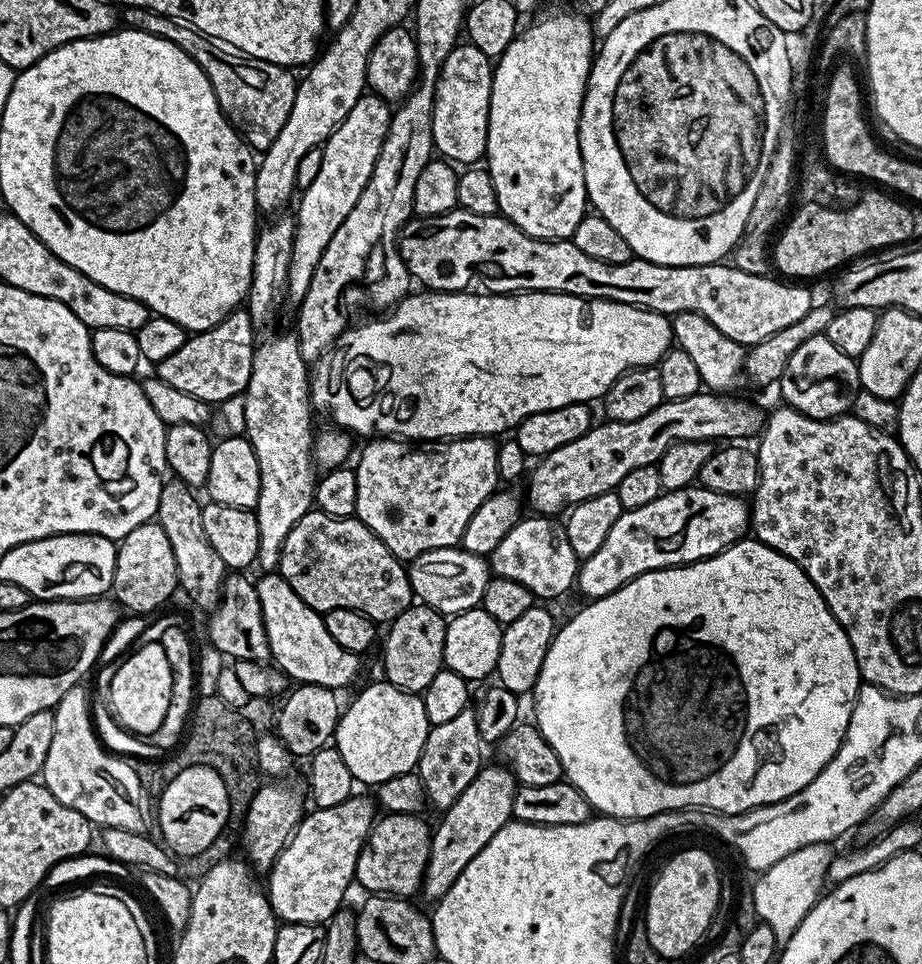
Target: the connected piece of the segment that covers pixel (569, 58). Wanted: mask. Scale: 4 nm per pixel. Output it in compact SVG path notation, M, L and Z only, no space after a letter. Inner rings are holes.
M552 12L525 27L492 69L486 167L498 194L499 215L539 240L571 238L589 207L580 153L580 111L594 59L594 40L592 44L589 17L576 12Z

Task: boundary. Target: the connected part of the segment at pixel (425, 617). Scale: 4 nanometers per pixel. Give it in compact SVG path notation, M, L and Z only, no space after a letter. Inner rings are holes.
M416 602L411 608L402 610L398 618L394 618L386 628L388 633L383 633L382 644L384 640L384 676L383 679L389 684L398 686L407 692L423 694L426 686L434 682L434 674L438 674L444 668L444 647L446 646L446 630L448 629L448 620L438 610L430 606Z

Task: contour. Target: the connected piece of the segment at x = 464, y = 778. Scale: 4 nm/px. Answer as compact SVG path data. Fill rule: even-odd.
M473 707L462 710L448 722L434 724L429 727L428 737L422 746L418 771L424 787L424 794L429 805L437 810L454 806L454 802L462 795L462 790L474 782L485 763L485 745L478 734L476 712Z

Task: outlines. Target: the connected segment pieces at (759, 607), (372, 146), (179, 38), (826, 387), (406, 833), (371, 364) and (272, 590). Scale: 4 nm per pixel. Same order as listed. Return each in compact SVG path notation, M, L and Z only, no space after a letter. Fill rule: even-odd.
M745 538L736 541L729 548L723 548L716 556L697 560L694 564L682 564L675 568L642 574L631 580L629 584L623 584L617 592L612 592L608 596L585 603L585 605L581 612L574 613L565 624L563 621L559 625L557 634L553 638L551 646L548 647L548 653L542 662L542 670L538 674L538 682L534 689L534 697L536 696L534 723L536 729L542 734L542 738L546 738L546 742L550 742L550 746L554 746L554 754L558 754L558 762L562 762L564 767L564 779L583 794L589 809L595 810L599 815L616 816L620 820L645 820L647 816L653 816L659 812L679 812L690 808L711 810L726 816L733 816L739 812L749 812L750 809L758 806L782 802L786 798L798 794L798 790L810 786L810 782L814 782L814 778L818 778L824 765L832 761L833 754L840 748L840 742L848 729L848 713L856 705L858 673L854 650L848 645L846 630L841 628L837 620L832 619L832 612L824 605L822 594L818 594L814 582L810 582L808 575L778 550L767 548L764 543L755 538Z
M365 94L358 102L354 102L354 110L346 114L346 118L328 135L322 145L322 167L314 182L299 193L300 205L294 209L296 217L296 233L294 234L294 251L290 253L290 270L286 285L286 300L292 306L298 306L302 298L306 298L306 290L310 290L310 278L314 278L314 270L318 270L318 262L322 262L322 254L326 246L330 246L330 238L334 238L338 226L346 222L346 214L354 210L362 190L366 190L366 182L370 182L370 174L374 174L374 162L378 162L378 154L382 150L382 142L386 142L388 127L392 121L393 109L389 101L375 94Z
M124 8L122 20L127 27L137 28L140 32L149 32L155 36L174 42L210 78L210 86L214 86L214 98L218 98L218 106L224 116L248 142L249 148L263 150L270 147L274 138L286 126L286 118L290 118L290 106L294 106L297 77L287 68L274 62L259 60L247 56L238 46L230 46L230 42L222 42L202 34L197 28L172 20L168 16L158 14L145 8Z
M827 335L815 336L794 350L778 382L779 388L787 407L797 408L810 418L834 420L853 411L853 400L856 393L861 391L860 365L853 357L842 354L842 350L838 350L838 346L834 346Z
M394 814L381 815L373 823L368 841L358 854L355 883L361 884L368 894L387 894L401 898L412 898L421 891L424 871L430 854L432 834L430 824L420 820L419 815Z
M416 290L404 297L395 308L385 311L377 320L349 326L336 343L315 361L310 372L310 401L313 413L322 415L335 427L359 438L399 438L405 442L439 442L461 436L499 437L499 432L511 433L530 414L542 414L542 410L558 410L571 404L591 405L608 395L619 376L625 376L633 368L650 368L659 365L660 359L673 347L672 322L662 312L639 308L613 300L587 300L584 296L571 296L561 292L510 292L485 294L480 290L463 292L433 292Z
M264 574L255 581L258 602L262 604L262 622L266 626L268 654L271 663L279 668L289 681L313 684L341 690L360 672L361 657L350 650L342 650L326 631L321 613L314 611L278 574Z

